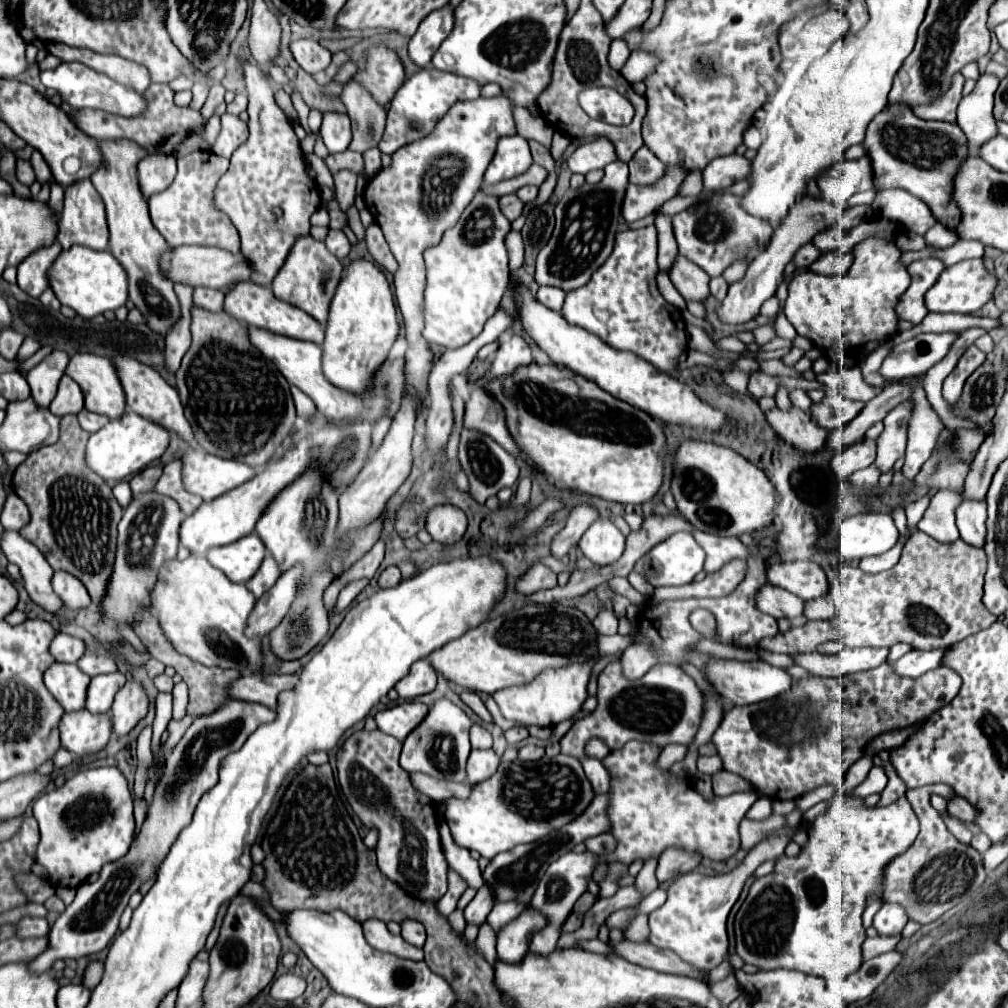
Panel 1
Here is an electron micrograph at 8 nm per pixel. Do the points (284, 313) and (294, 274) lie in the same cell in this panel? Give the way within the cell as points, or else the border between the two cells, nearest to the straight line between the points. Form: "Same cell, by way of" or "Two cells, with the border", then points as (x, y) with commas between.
Two cells, with the border (271, 286), (272, 292), (277, 299), (302, 309), (307, 315), (313, 317), (315, 321), (318, 321), (325, 327)

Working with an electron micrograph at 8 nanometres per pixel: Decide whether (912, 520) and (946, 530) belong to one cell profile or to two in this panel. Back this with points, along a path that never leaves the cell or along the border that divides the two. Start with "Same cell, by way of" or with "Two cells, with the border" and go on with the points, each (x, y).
Two cells, with the border (918, 530), (917, 525), (920, 518), (927, 510), (931, 499), (938, 490)

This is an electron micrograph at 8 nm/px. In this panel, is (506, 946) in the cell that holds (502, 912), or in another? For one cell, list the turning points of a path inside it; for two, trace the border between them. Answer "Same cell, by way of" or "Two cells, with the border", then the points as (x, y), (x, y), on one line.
Two cells, with the border (496, 934), (499, 934), (499, 931), (505, 925), (508, 925), (513, 919), (521, 915), (527, 907)

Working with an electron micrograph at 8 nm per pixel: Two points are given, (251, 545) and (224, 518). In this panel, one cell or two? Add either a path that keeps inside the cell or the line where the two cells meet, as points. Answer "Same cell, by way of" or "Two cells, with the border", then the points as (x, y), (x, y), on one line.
Two cells, with the border (206, 556), (209, 549), (230, 545), (254, 532)

